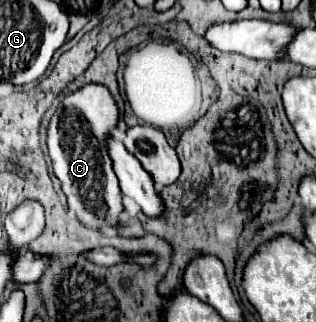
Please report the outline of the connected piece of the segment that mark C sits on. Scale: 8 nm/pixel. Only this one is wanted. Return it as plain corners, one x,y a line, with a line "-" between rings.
88,83
64,97
48,125
46,145
54,175
62,183
68,209
90,229
100,229
100,225
120,227
120,215
124,211
122,191
108,155
108,137
118,127
118,117
118,105
110,89
100,87
100,83

